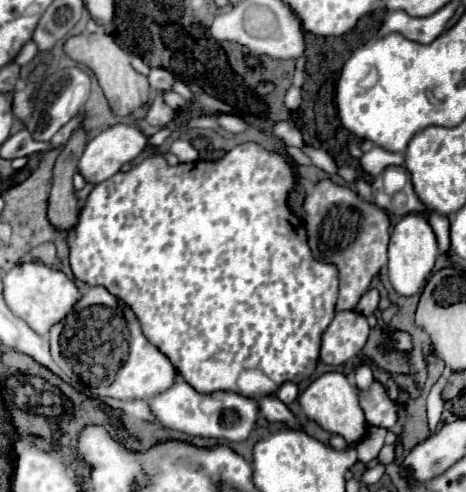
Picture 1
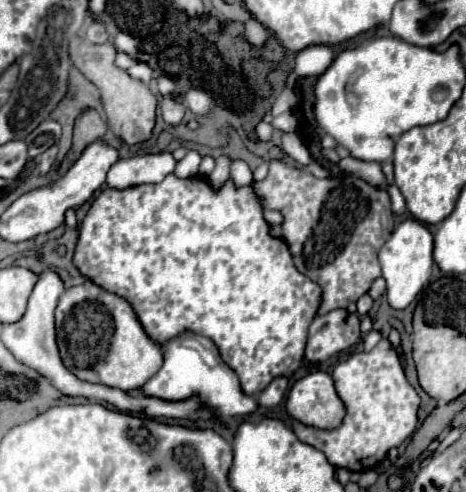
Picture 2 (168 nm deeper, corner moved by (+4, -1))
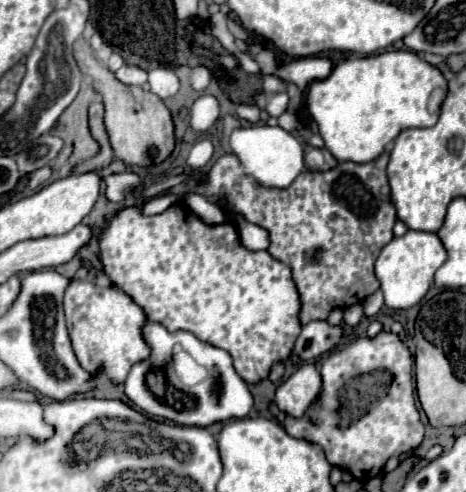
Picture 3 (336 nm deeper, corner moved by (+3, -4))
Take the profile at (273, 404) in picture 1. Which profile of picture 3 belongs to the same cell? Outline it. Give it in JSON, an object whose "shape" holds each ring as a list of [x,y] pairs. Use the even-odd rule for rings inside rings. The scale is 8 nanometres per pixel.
{"shape":[[[146,322],[144,326],[144,338],[148,340],[152,354],[146,362],[134,364],[128,378],[126,378],[126,396],[146,414],[160,416],[166,420],[172,420],[182,426],[210,426],[214,422],[224,422],[230,418],[246,418],[252,410],[252,394],[246,386],[246,382],[236,374],[232,366],[232,358],[226,350],[216,348],[212,344],[206,344],[198,340],[192,332],[168,332],[162,324]],[[174,344],[182,344],[188,356],[202,368],[206,368],[208,376],[202,382],[186,384],[178,378],[174,360],[172,360],[172,348]]]}

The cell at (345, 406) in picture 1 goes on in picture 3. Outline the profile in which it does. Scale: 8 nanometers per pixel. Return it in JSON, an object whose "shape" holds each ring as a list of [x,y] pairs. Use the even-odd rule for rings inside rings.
{"shape":[[[314,364],[298,368],[284,384],[276,390],[276,404],[282,412],[300,418],[310,404],[322,394],[322,376]]]}

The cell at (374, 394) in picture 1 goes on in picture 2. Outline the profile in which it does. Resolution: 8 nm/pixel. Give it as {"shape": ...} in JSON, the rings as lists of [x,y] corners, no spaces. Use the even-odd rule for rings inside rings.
{"shape":[[[381,339],[369,353],[361,351],[361,353],[349,355],[347,361],[341,361],[333,369],[331,377],[333,377],[333,383],[335,383],[335,391],[337,391],[339,399],[343,401],[343,405],[345,405],[345,419],[341,421],[341,425],[337,429],[315,429],[315,427],[303,425],[299,421],[293,421],[291,429],[299,437],[299,441],[303,441],[307,445],[313,445],[315,449],[323,451],[331,465],[345,467],[349,471],[369,471],[369,469],[373,469],[387,455],[387,451],[391,447],[399,447],[417,429],[419,395],[407,383],[403,365],[399,361],[399,355],[391,347],[389,339]]]}

